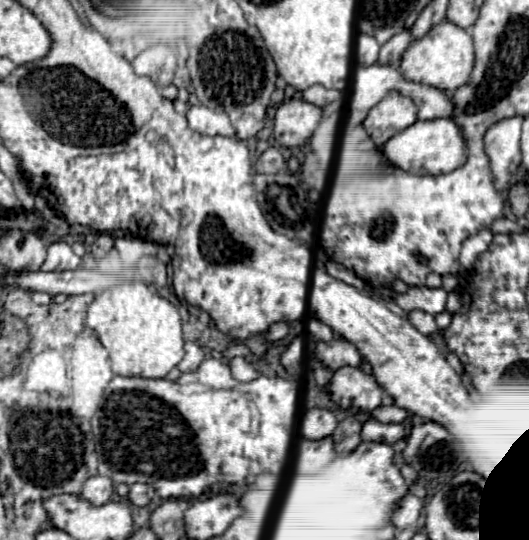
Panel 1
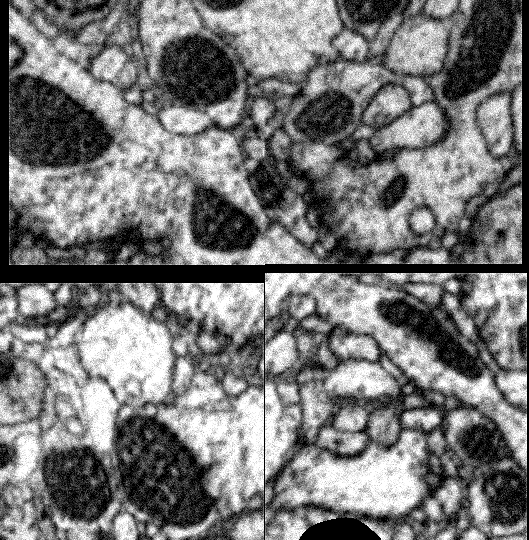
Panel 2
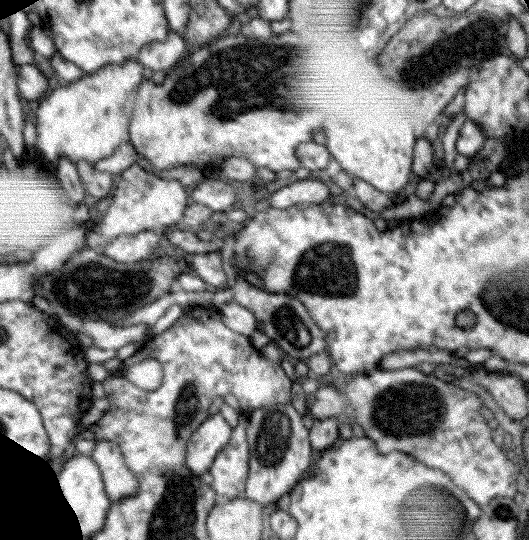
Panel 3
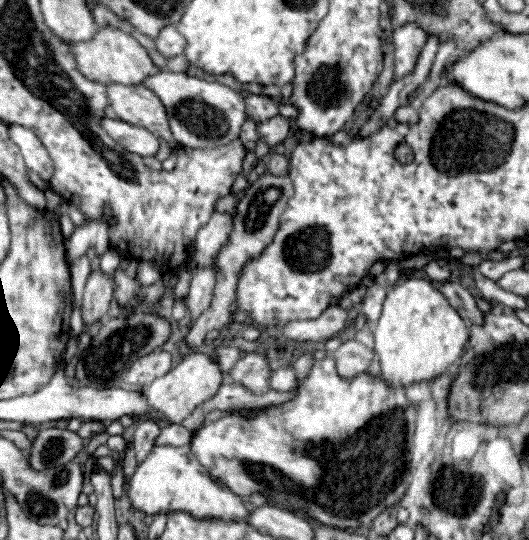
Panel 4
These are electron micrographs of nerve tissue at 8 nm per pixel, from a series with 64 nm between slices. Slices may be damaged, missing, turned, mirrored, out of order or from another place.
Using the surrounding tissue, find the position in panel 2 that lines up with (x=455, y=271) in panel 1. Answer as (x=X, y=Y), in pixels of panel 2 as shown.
(x=457, y=226)

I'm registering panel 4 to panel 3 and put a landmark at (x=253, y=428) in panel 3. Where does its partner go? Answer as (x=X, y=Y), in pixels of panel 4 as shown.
(x=183, y=132)

